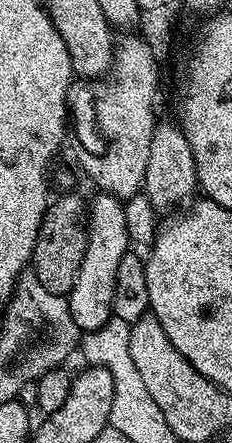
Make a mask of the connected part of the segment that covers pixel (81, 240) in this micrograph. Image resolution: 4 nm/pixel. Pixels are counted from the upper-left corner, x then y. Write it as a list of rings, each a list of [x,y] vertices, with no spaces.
[[[62,192],[62,195],[55,197],[53,201],[46,207],[46,215],[40,224],[40,232],[36,236],[36,248],[34,249],[34,256],[32,259],[32,273],[36,276],[36,280],[40,280],[40,284],[44,284],[44,288],[48,288],[48,292],[57,294],[59,296],[69,296],[72,292],[72,284],[76,284],[76,276],[80,272],[80,264],[84,264],[84,252],[86,251],[86,220],[88,217],[88,202],[87,199],[82,199],[78,194],[66,194],[70,192]]]

